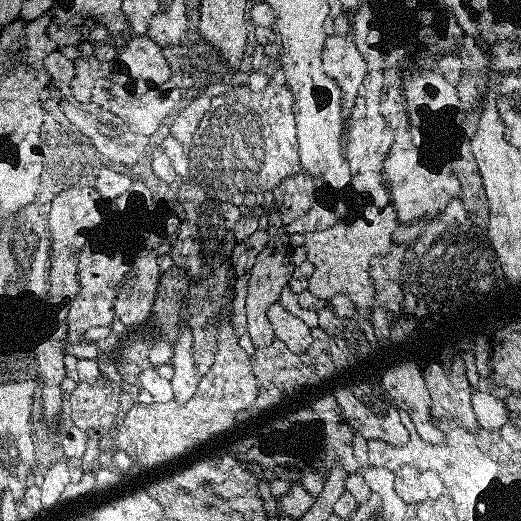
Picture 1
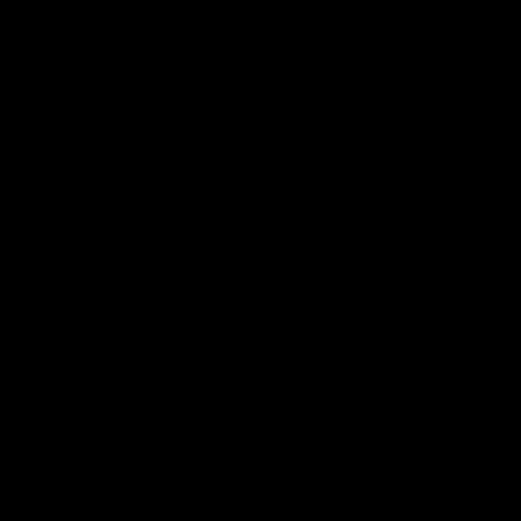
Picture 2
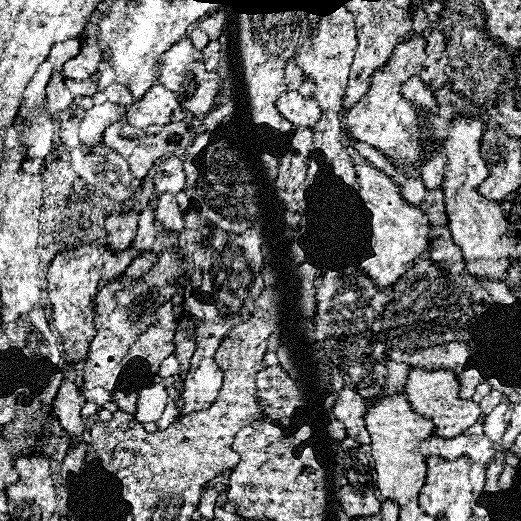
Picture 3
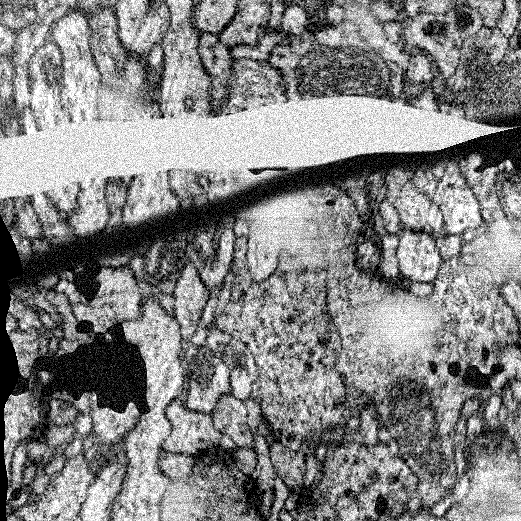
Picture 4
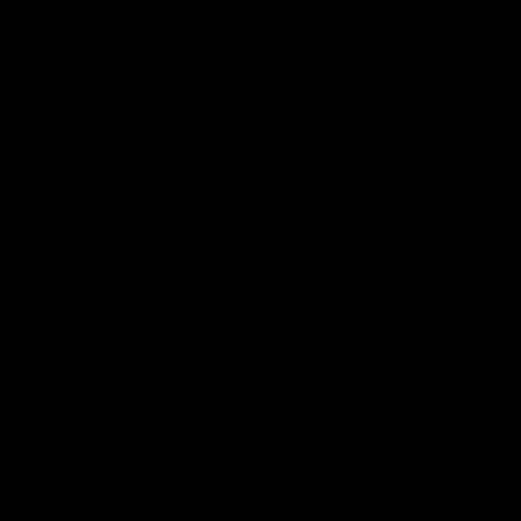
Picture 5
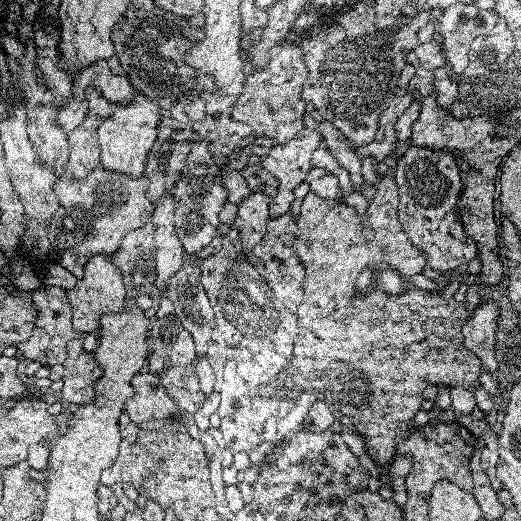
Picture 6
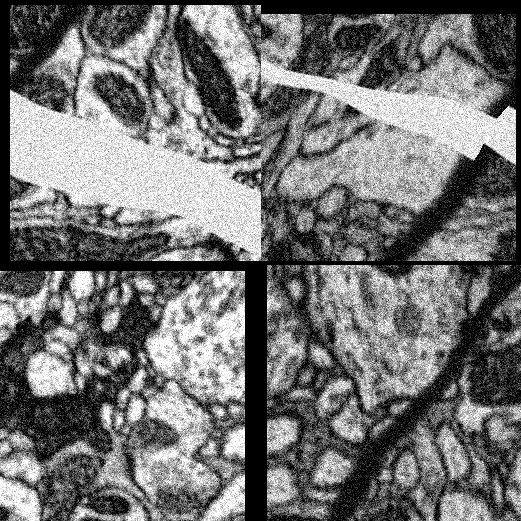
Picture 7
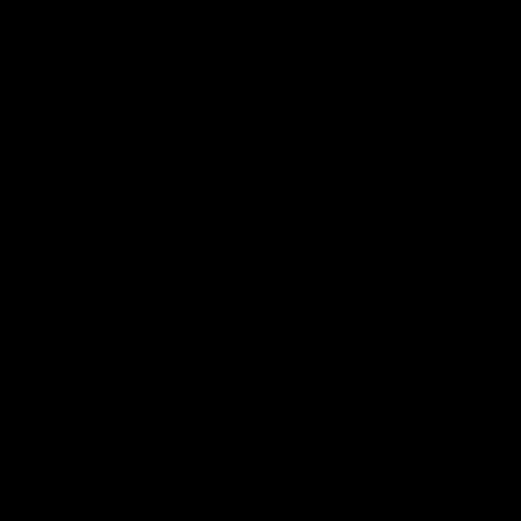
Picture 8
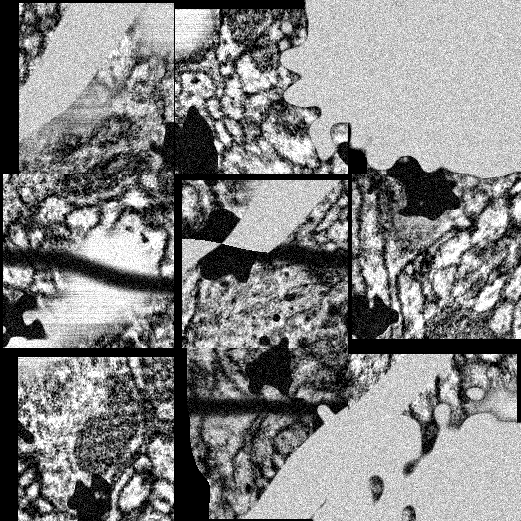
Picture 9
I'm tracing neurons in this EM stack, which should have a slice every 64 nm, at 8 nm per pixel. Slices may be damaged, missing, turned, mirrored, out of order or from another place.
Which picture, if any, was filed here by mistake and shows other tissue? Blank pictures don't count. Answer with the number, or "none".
7

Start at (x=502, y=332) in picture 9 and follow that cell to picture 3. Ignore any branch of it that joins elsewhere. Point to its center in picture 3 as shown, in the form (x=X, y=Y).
(x=120, y=231)

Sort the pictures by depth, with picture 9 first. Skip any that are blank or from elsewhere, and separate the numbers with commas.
9, 6, 4, 3, 1

